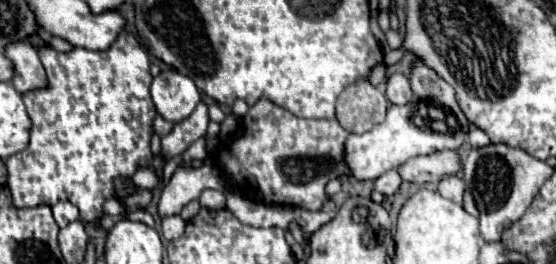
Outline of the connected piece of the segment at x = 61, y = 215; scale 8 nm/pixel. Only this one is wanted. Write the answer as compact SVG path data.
M58 202L52 206L52 212L54 212L54 220L56 224L62 228L74 220L80 220L80 214L78 214L78 208L70 202Z

